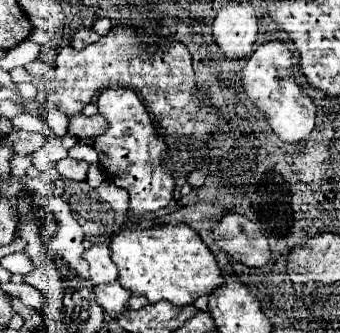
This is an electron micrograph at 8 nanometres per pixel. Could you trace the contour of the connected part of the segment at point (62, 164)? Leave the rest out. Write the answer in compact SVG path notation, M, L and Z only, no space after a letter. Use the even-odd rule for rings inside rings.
M65 157L57 163L57 171L61 173L61 177L73 179L73 181L85 181L87 169L89 169L89 163L77 161L77 159L71 159L71 157Z

